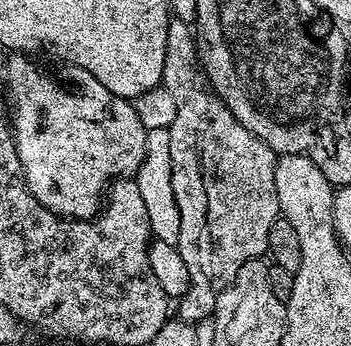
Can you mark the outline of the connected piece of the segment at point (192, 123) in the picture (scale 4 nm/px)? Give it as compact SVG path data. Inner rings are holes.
M174 19L167 22L167 34L165 35L165 67L163 68L162 85L167 88L169 95L173 95L173 100L177 106L177 113L173 115L173 123L171 128L167 130L169 135L169 159L171 160L171 186L173 187L173 195L177 203L177 211L181 219L181 231L179 232L179 240L177 248L181 259L185 263L185 267L189 271L189 283L191 286L187 289L184 297L178 298L179 313L178 320L188 323L196 323L201 320L210 318L215 312L215 301L219 297L219 292L226 289L232 281L235 280L237 271L241 271L241 267L252 264L259 256L267 253L267 244L269 243L269 227L273 227L273 223L281 216L279 204L277 203L277 183L273 183L273 175L275 174L275 163L277 154L264 141L257 139L243 124L236 119L233 111L229 111L229 107L221 98L219 98L215 89L211 86L211 80L208 79L206 71L203 70L203 64L199 62L199 52L195 46L195 31L188 22L176 21Z

